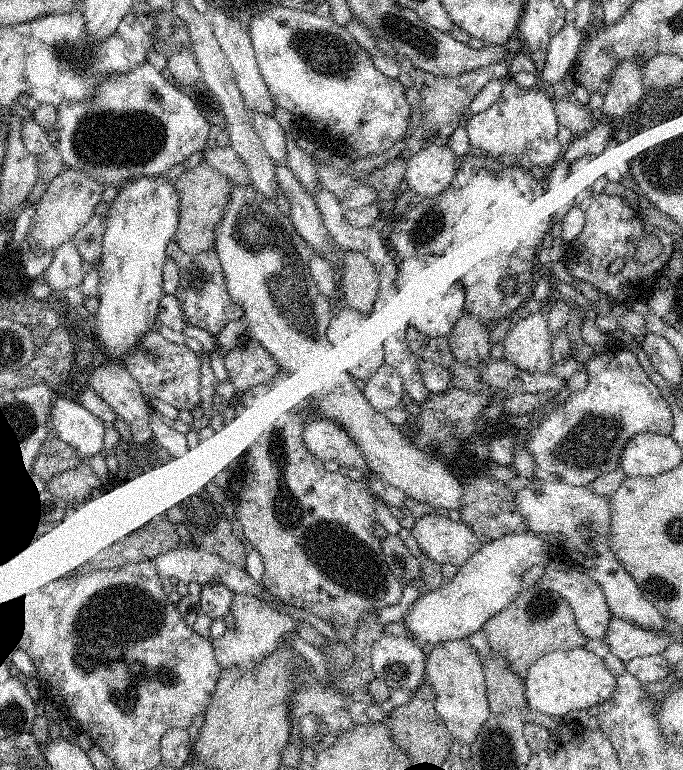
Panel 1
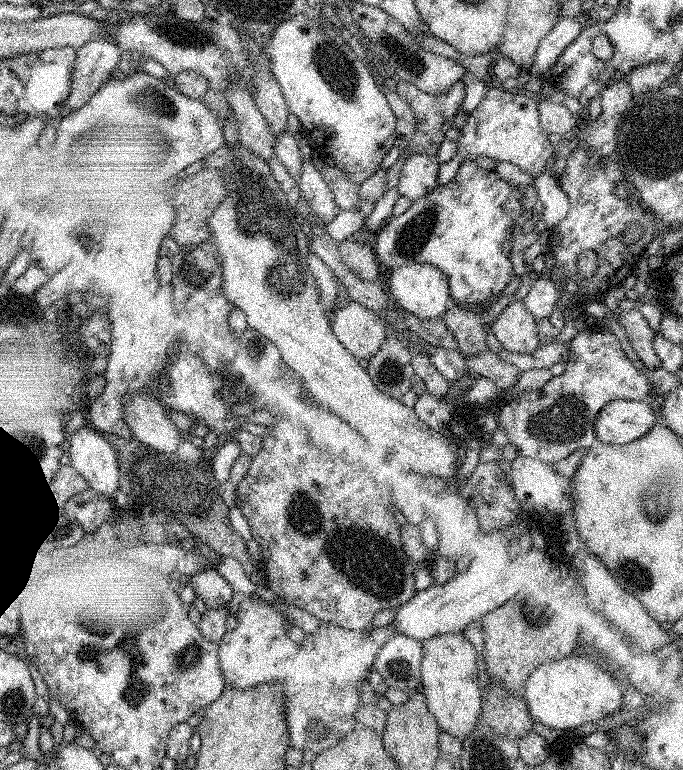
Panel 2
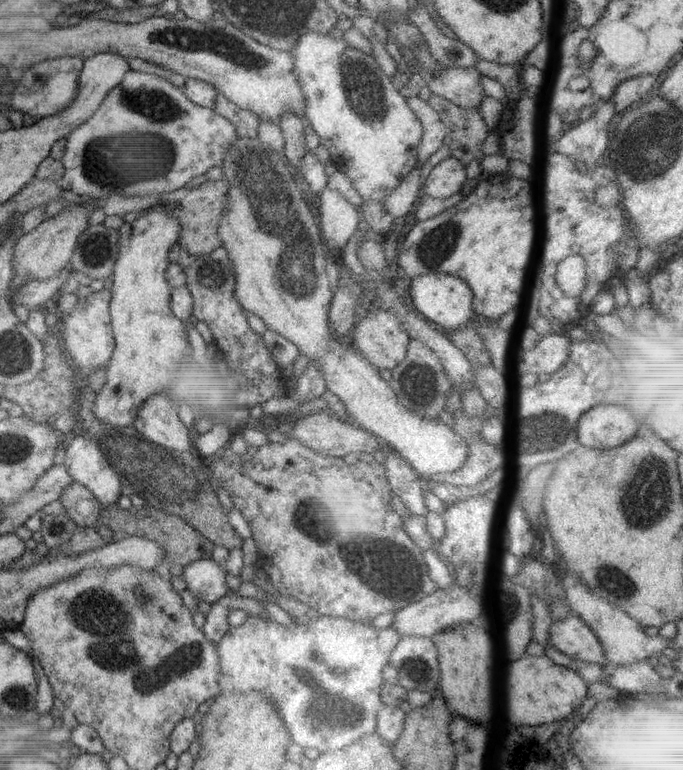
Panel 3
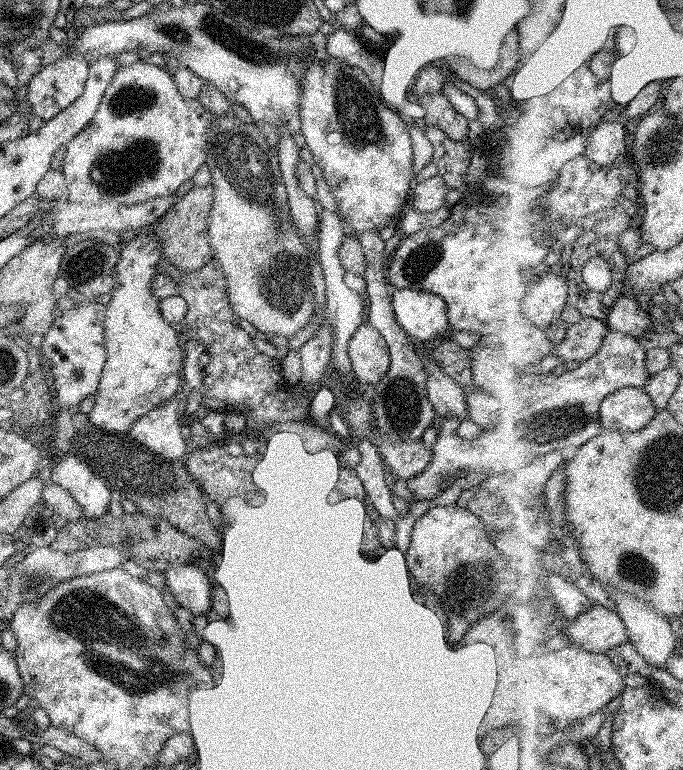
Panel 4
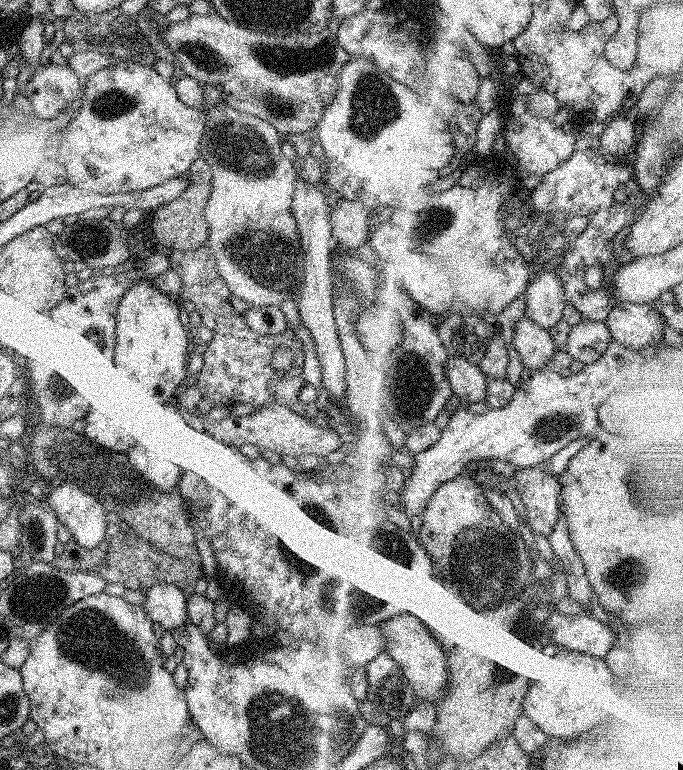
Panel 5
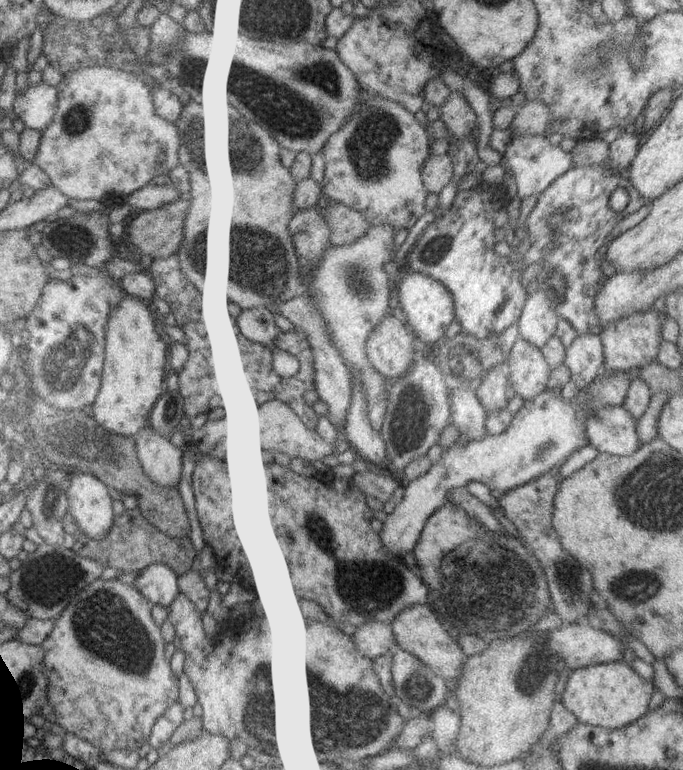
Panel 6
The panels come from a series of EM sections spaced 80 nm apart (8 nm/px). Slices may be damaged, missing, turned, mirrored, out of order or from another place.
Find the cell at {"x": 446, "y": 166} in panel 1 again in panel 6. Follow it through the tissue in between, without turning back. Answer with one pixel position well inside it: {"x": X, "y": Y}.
{"x": 438, "y": 173}

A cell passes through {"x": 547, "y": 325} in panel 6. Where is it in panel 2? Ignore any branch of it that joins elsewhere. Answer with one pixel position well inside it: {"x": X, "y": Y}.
{"x": 543, "y": 298}

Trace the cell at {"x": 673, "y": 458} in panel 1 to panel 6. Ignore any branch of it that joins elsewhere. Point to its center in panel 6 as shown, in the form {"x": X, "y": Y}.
{"x": 613, "y": 431}

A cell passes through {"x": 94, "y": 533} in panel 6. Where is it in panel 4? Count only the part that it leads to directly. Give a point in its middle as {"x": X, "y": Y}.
{"x": 71, "y": 473}

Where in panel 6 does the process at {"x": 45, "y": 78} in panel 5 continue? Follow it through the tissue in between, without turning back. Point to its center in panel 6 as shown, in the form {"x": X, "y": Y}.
{"x": 37, "y": 108}

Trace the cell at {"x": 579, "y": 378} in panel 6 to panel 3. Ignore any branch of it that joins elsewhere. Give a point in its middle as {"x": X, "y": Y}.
{"x": 552, "y": 353}

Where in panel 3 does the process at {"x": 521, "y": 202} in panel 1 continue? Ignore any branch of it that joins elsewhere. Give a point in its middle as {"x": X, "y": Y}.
{"x": 488, "y": 240}

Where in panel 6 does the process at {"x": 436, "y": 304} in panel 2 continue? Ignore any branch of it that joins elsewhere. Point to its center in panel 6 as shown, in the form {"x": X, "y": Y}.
{"x": 429, "y": 311}

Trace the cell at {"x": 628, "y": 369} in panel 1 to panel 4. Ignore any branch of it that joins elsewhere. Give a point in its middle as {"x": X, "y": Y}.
{"x": 537, "y": 416}

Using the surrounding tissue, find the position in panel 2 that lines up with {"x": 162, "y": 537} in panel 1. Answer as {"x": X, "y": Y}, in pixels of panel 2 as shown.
{"x": 163, "y": 529}

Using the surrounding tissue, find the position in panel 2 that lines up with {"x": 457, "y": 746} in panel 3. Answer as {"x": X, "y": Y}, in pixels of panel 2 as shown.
{"x": 437, "y": 750}

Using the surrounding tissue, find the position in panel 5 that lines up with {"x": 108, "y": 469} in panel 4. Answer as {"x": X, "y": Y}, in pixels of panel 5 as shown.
{"x": 101, "y": 487}

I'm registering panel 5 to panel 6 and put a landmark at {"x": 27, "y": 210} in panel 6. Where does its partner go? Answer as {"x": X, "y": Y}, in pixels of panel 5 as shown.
{"x": 45, "y": 209}

